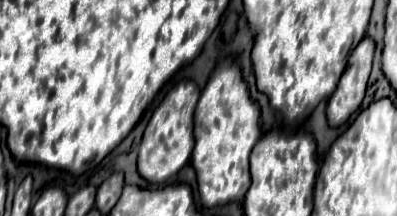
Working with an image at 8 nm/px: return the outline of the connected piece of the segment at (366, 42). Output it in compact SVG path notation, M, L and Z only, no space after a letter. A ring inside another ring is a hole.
M365 36L355 46L355 52L351 52L351 60L347 62L347 68L335 92L327 100L327 118L331 126L343 124L361 106L371 72L373 52L375 52L375 42L369 36Z

